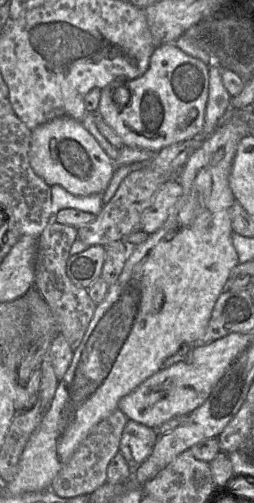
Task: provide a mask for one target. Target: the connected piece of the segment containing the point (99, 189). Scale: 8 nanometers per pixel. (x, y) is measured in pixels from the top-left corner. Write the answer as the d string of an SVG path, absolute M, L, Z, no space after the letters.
M59 117L31 130L29 163L50 187L60 185L76 196L103 194L113 177L114 162L96 139L75 119Z

